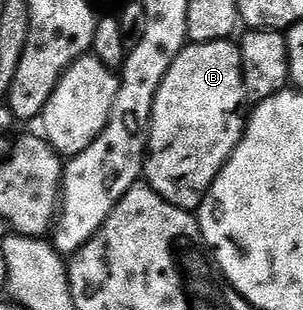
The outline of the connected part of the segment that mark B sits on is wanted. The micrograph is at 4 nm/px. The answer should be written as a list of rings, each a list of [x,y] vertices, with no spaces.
[[[233,41],[195,42],[184,47],[180,56],[172,60],[172,68],[168,68],[156,92],[144,163],[145,185],[151,186],[161,198],[181,210],[197,211],[210,191],[210,185],[222,171],[222,165],[229,160],[230,153],[242,138],[248,121],[247,115],[242,115],[245,106],[248,106],[248,99],[242,79],[242,61]]]

